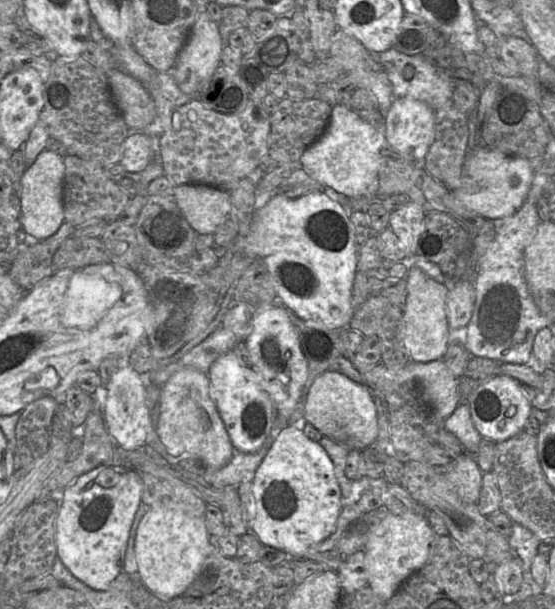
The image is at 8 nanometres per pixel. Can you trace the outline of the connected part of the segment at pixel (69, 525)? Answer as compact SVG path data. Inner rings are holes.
M100 465L80 475L60 491L60 505L56 518L57 557L77 579L92 589L107 590L123 571L130 530L142 500L142 491L140 473L115 465Z

